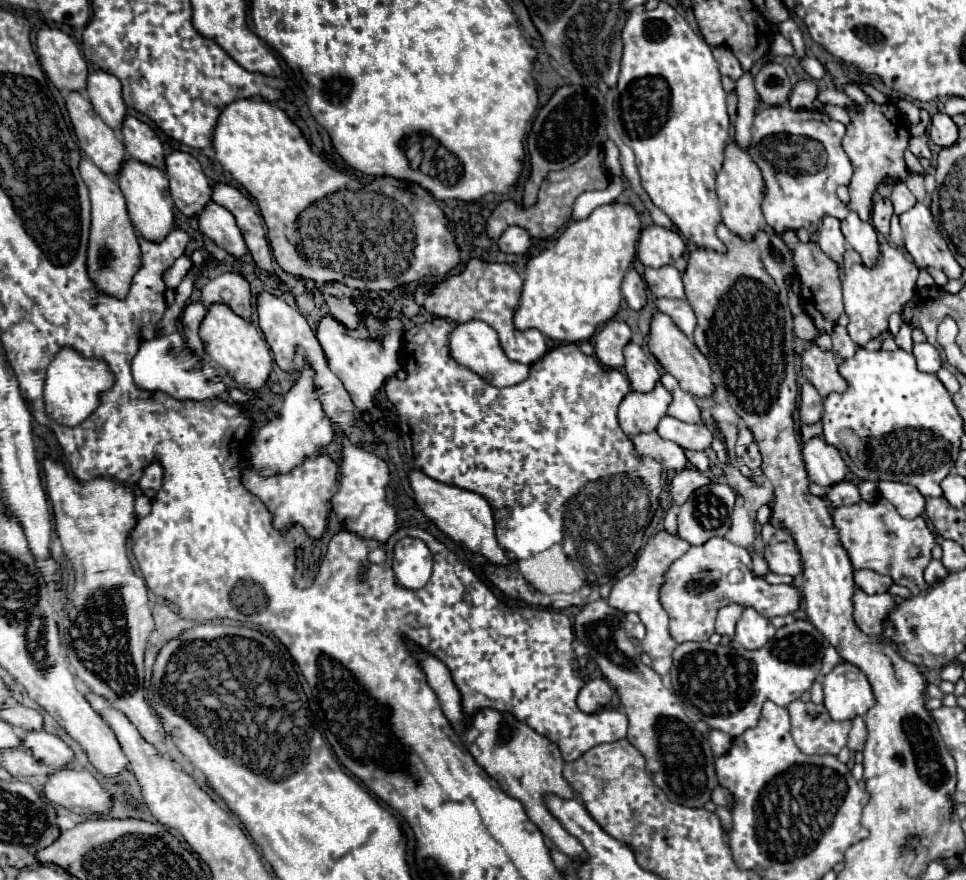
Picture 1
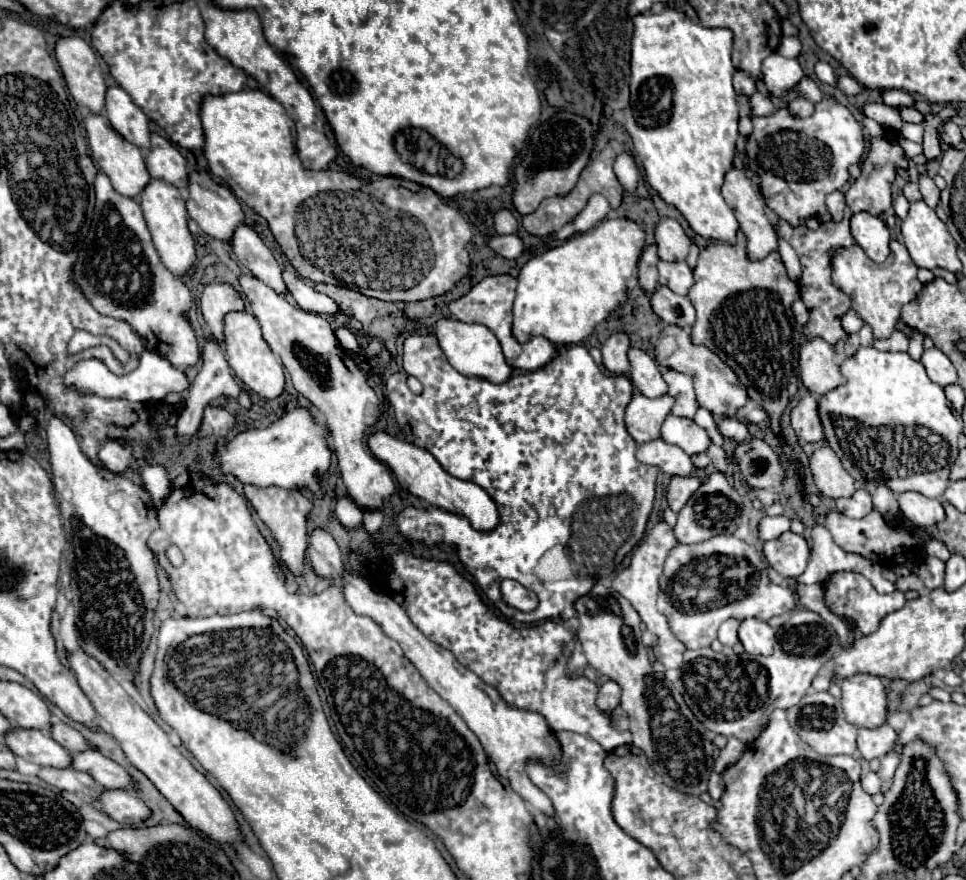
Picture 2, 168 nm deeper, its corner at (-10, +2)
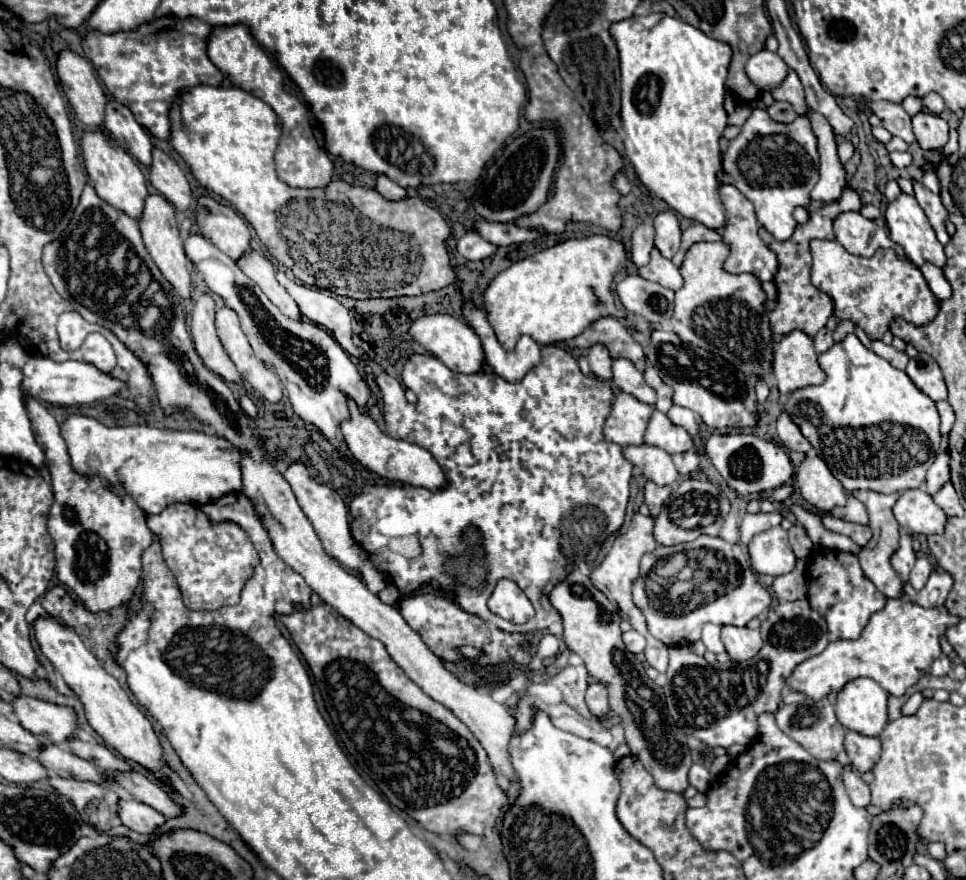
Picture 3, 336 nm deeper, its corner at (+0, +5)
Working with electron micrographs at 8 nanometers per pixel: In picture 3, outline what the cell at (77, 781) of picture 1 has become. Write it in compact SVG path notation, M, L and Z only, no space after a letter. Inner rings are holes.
M131 797L119 799L119 819L125 827L147 835L153 833L161 823L165 823L165 817L159 811Z

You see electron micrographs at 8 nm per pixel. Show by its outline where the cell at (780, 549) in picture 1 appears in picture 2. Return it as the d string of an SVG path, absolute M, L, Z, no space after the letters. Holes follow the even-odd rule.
M785 532L775 540L765 542L763 554L773 570L785 578L797 578L805 572L809 560L809 544L803 536Z

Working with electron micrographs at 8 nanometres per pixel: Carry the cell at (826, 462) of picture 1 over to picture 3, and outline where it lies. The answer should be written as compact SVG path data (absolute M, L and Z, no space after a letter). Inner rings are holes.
M807 455L795 471L797 489L803 499L817 509L829 513L837 505L845 505L847 493L841 487L841 481L833 477L827 463L817 455Z

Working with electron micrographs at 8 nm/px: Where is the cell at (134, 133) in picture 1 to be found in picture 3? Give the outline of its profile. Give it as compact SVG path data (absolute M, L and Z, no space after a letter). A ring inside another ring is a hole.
M153 149L153 163L149 167L149 183L165 195L177 209L185 211L191 207L193 195L189 189L189 183L185 179L185 173L181 167L161 149Z

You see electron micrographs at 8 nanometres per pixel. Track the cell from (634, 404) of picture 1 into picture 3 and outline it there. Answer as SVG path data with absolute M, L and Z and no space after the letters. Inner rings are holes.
M621 391L613 403L611 415L605 421L605 439L621 447L645 443L643 435L653 411L653 405L647 405L633 395Z

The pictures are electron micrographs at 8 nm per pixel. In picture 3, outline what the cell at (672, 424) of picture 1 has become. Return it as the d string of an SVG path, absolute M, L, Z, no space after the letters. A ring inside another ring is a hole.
M653 411L647 431L645 431L645 443L657 445L657 447L669 451L671 455L695 449L695 443L693 443L693 437L689 435L689 431L685 431L679 425L673 425L669 421L669 417L661 411Z

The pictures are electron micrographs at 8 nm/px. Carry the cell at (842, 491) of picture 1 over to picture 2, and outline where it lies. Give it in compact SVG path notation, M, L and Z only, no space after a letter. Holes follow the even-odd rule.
M857 490L851 498L839 498L837 510L849 518L863 518L873 510L873 502L871 502L869 492Z

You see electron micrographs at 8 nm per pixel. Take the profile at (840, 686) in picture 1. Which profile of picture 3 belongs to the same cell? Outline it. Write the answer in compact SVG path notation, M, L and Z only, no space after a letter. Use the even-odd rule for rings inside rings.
M853 679L837 693L835 713L843 727L877 737L887 725L887 691L873 679Z

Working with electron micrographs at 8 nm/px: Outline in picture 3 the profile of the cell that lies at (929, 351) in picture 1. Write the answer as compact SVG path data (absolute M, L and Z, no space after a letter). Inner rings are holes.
M919 353L917 357L909 359L909 365L907 365L905 373L933 401L947 399L947 387L945 387L943 371L941 371L941 367L937 365L937 361L931 355Z

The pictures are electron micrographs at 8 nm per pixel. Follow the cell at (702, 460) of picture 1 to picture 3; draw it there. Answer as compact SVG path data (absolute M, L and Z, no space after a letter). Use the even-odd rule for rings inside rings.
M697 451L677 453L677 455L673 455L673 461L675 461L681 475L689 475L689 473L699 469L699 453Z

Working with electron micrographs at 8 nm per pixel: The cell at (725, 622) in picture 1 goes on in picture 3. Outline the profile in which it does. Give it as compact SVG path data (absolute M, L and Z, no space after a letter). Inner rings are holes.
M707 623L703 627L703 637L701 641L705 643L707 651L713 651L713 653L723 653L725 651L725 645L721 643L721 625L715 625L715 623Z

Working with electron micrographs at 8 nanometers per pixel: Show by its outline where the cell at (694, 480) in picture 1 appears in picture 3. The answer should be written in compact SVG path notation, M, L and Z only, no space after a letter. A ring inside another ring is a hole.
M647 481L647 485L645 485L645 503L647 503L653 517L659 515L661 507L669 501L669 497L671 497L671 487L669 485L657 485L653 481Z

